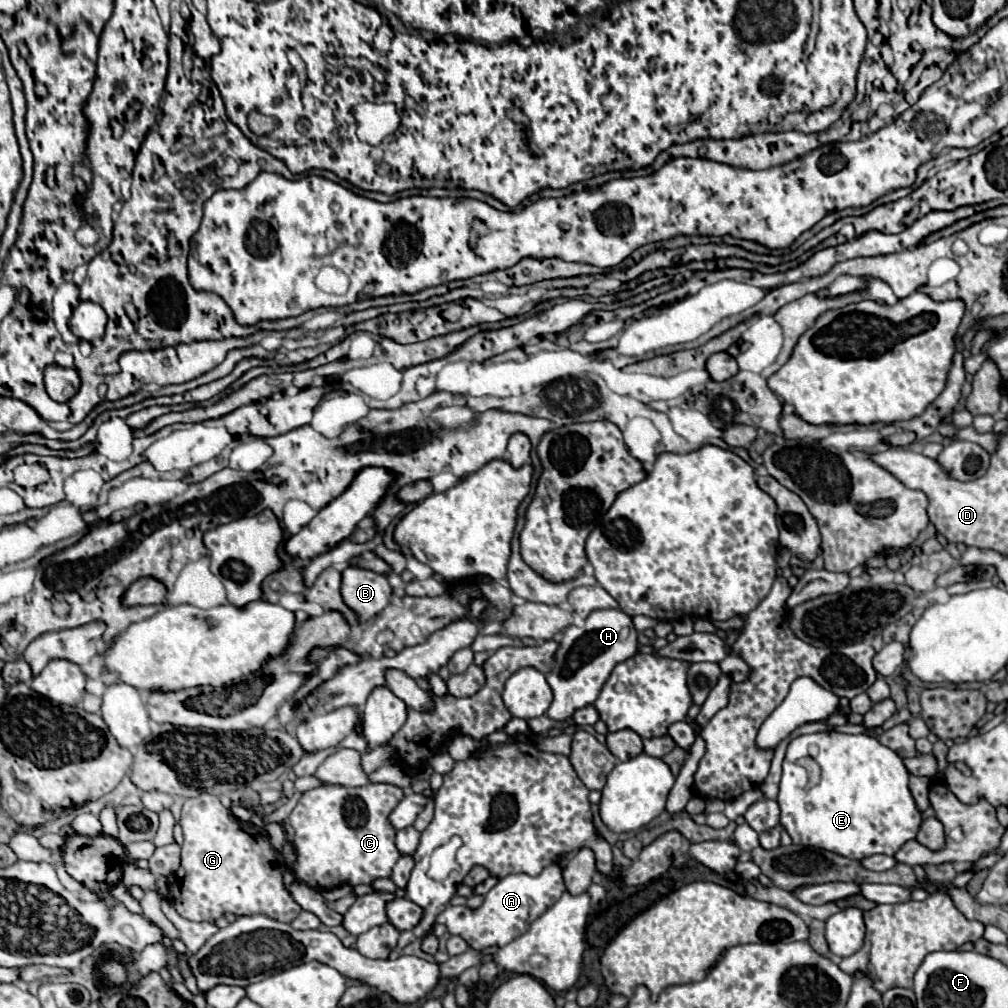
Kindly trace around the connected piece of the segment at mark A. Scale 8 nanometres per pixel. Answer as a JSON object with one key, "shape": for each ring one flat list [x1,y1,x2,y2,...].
{"shape":[[553,863,553,865,547,865,535,877,517,873,517,875,507,875,507,877,499,879,497,885,485,895,485,901,481,903,481,907,469,909,465,905,459,905,459,907,449,905,437,917,437,923,443,923,449,931,449,935,459,935,461,939,465,939,467,945,475,951,499,947,499,945,513,941,521,933,525,933,529,929,529,925,541,913,545,913,545,909,549,909,549,905,553,905,557,901,557,897,563,895,563,891,565,891,565,885,563,885,563,877,561,877,561,867]]}

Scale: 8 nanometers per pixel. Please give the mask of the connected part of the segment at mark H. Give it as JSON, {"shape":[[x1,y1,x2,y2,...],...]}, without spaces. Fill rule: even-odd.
{"shape":[[621,609,593,611,583,627,571,625,563,631,563,639,559,641,559,649,555,653,555,663,551,671,545,675,549,687,553,689,553,703,547,709,547,717,553,721,565,721,573,717,573,713,581,707,591,705,603,683,607,681,613,667,637,653,637,631,629,615]]}

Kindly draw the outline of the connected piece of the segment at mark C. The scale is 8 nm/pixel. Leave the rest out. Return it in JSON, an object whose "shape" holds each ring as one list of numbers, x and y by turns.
{"shape":[[369,783,363,787,339,787,339,785,321,785,319,789,311,789,303,793,301,801,293,809,289,823,295,829,295,847,297,847,297,877,299,881,315,887,317,891,325,891,337,885,361,885,371,883,379,877,389,877,393,865,401,857,395,847,395,831,389,825,389,813,401,801,403,791,395,785,377,785]]}

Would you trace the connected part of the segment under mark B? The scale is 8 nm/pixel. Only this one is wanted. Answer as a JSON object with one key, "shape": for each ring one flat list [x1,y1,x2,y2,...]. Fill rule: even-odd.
{"shape":[[351,565,343,571,341,595,345,605,361,623,365,623,373,619,385,605,389,605,393,593,385,575]]}

